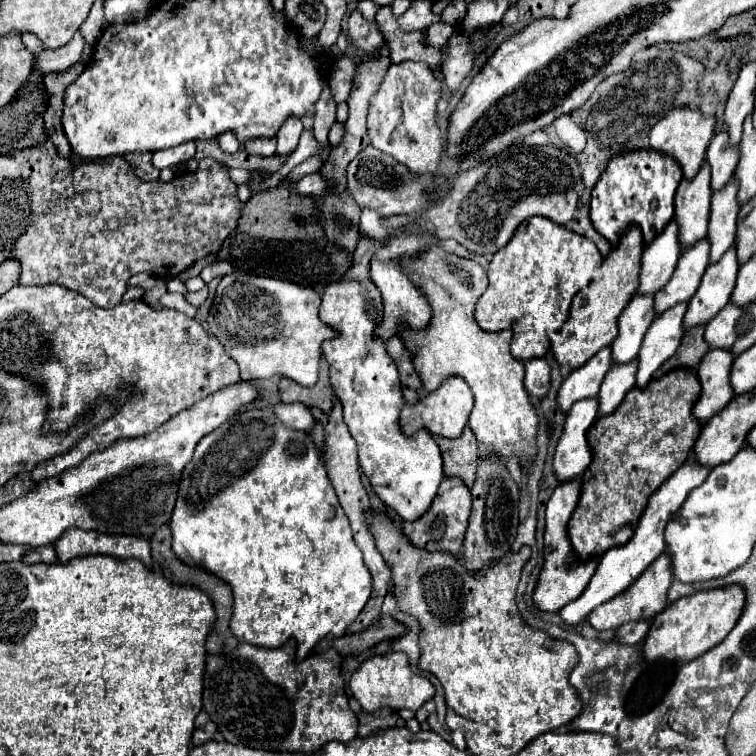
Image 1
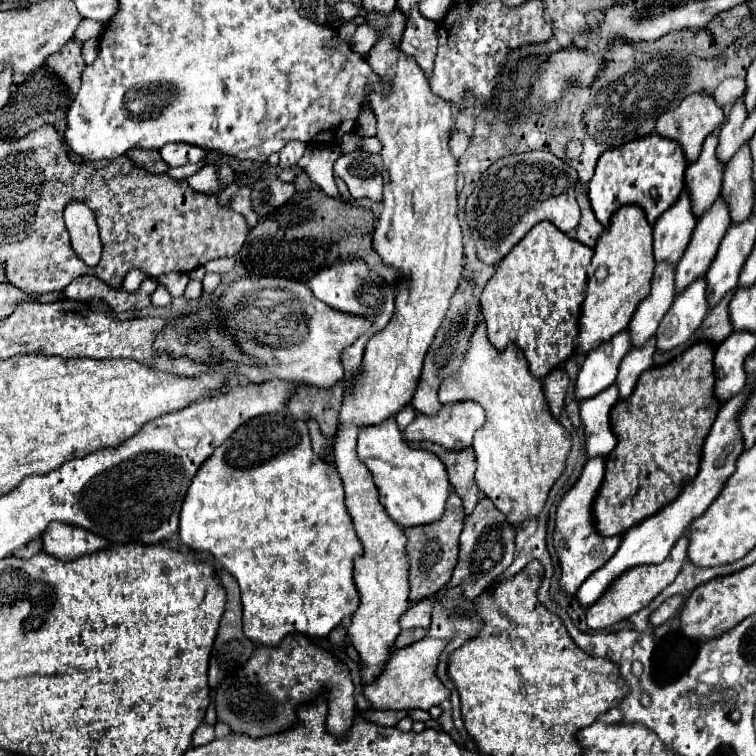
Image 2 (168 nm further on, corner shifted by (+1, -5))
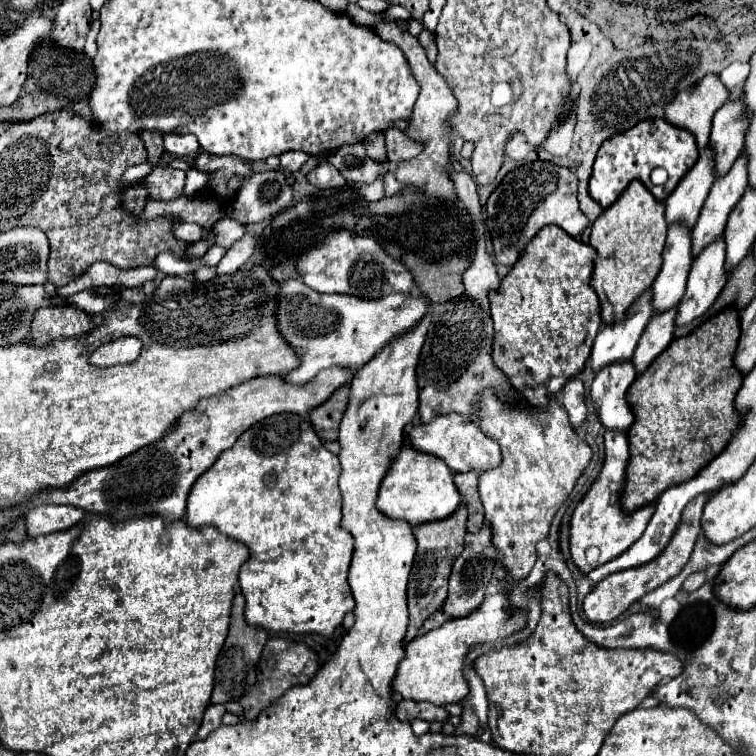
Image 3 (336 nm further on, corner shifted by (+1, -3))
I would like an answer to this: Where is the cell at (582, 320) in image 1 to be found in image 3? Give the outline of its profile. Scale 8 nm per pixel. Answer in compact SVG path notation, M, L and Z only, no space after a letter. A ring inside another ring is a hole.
M633 181L621 197L601 213L593 223L589 244L595 251L595 267L591 287L599 297L601 323L617 323L627 309L651 287L661 269L661 253L665 247L667 223L663 221L663 203L647 193L641 181Z

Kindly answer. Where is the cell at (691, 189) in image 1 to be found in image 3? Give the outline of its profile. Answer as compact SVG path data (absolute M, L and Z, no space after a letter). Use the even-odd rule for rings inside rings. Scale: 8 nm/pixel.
M727 101L713 117L709 149L713 151L715 177L723 177L743 151L747 121L743 121L739 113L743 113L743 105L739 105L739 101Z

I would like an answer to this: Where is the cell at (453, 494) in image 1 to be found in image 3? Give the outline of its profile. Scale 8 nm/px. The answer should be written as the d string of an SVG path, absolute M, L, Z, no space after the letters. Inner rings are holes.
M461 503L459 509L443 519L443 521L433 521L433 523L423 523L413 527L413 535L417 539L417 553L415 553L415 563L409 575L409 589L407 589L407 601L409 601L409 627L407 627L407 637L405 643L409 643L413 637L419 635L419 629L423 621L443 605L447 597L447 581L451 575L451 565L463 551L463 537L467 533L465 529L467 523L467 509Z

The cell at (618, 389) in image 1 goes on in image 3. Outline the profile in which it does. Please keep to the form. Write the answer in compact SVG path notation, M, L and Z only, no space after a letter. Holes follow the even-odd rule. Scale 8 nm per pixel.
M675 309L673 313L663 313L663 317L651 317L651 321L647 323L637 349L631 357L631 363L637 371L637 375L641 375L651 361L663 353L667 349L667 345L671 343L673 337L673 319L675 319Z

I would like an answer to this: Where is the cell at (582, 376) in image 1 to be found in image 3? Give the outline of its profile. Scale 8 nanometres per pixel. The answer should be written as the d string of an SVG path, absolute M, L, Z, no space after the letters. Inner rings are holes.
M651 291L643 293L641 301L635 301L635 305L627 311L627 317L623 317L623 321L601 327L589 357L593 373L599 373L607 365L629 361L649 319L651 319Z

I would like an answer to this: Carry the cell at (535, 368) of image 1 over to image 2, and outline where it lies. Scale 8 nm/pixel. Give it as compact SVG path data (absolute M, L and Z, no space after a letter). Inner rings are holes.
M555 369L553 373L549 373L549 377L545 379L545 395L551 407L551 413L555 417L559 417L563 413L563 405L565 405L565 395L567 395L567 387L569 387L569 375L563 369Z

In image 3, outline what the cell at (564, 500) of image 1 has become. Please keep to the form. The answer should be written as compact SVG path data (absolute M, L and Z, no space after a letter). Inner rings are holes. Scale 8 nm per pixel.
M605 431L605 463L589 487L589 491L583 495L583 499L577 503L571 523L569 523L569 547L571 547L571 557L575 567L587 575L595 567L619 557L625 549L629 549L645 531L647 521L653 515L653 505L643 507L631 515L625 515L619 509L619 497L625 481L625 467L629 459L629 449L627 449L627 437L625 433L611 433Z

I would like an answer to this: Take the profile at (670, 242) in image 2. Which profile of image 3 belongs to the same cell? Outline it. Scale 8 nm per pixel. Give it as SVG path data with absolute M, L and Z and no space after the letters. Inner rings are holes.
M705 149L697 163L689 169L689 173L679 181L671 197L665 201L665 221L667 225L687 225L693 229L699 211L707 199L707 193L713 185L713 161L711 161L711 151Z

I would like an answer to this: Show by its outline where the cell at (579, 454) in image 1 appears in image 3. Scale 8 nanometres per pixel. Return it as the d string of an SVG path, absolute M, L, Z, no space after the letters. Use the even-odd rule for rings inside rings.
M627 361L627 365L613 365L611 369L603 369L603 373L595 375L589 397L607 431L625 431L633 423L625 393L635 377L631 361Z

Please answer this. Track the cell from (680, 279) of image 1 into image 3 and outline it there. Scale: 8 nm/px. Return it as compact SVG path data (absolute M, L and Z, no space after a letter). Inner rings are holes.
M741 155L731 171L725 177L715 179L709 197L701 209L701 215L691 231L691 253L693 259L715 239L721 237L723 225L727 223L727 217L731 209L739 203L747 189L747 165L745 157Z

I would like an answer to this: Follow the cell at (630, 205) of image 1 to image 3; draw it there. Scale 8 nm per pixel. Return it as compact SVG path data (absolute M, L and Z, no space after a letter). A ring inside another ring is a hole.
M665 119L655 121L643 121L643 125L635 125L635 129L629 129L627 133L621 133L619 137L611 137L611 141L605 141L597 153L597 159L593 163L593 173L589 179L589 195L603 207L611 207L617 197L627 189L627 185L637 179L641 181L657 201L665 201L675 185L681 181L681 177L695 165L699 157L695 139L691 133L673 127ZM655 167L663 167L669 171L669 179L665 185L653 185L649 175Z

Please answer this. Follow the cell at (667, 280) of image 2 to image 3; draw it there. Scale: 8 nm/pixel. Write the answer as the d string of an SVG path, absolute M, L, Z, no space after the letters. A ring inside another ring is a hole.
M683 225L669 227L661 273L651 285L653 313L665 313L679 305L691 263L691 231Z

